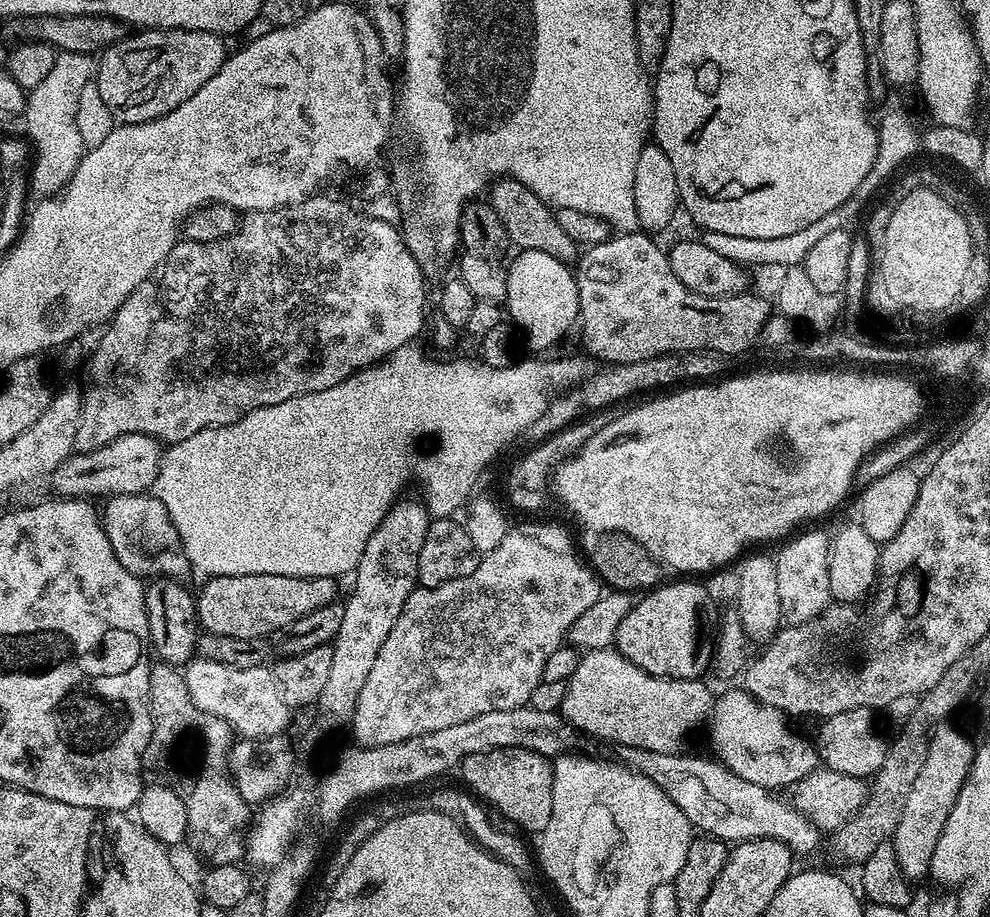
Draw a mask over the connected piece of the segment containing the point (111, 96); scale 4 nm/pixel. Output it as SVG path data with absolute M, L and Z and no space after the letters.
M166 28L163 30L140 30L136 34L137 36L125 35L123 40L119 40L118 43L105 48L99 57L98 67L94 73L94 82L98 86L98 94L102 94L102 102L106 102L110 114L120 124L141 124L147 120L162 118L166 114L170 114L170 110L182 106L182 102L186 102L186 98L190 98L190 94L198 94L198 90L202 90L202 86L206 86L206 82L210 82L210 78L214 78L214 74L218 74L218 70L224 65L226 59L224 44L220 41L223 39L215 32L203 32L202 30L190 30L189 28Z

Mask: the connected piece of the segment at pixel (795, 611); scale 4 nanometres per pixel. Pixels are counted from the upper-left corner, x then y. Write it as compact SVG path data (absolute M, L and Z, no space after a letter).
M803 532L796 534L801 534L801 536L793 535L787 541L789 544L774 556L778 570L780 610L783 619L794 624L801 624L814 618L833 603L830 594L830 566L828 565L832 553L829 533Z

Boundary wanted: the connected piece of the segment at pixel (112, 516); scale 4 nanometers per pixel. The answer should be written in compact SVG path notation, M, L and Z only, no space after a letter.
M142 492L122 494L107 497L103 504L102 523L106 538L110 538L118 562L122 562L130 574L141 578L184 578L190 572L188 555L178 538L178 530L174 530L174 522L170 522L170 514L166 514L166 506L162 506L157 496Z

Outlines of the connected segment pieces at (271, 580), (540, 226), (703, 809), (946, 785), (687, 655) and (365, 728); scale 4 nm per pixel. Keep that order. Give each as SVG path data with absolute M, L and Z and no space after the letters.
M238 574L237 576L214 576L203 581L205 584L201 586L200 592L195 593L196 597L196 618L199 627L204 632L210 634L218 634L226 638L246 638L247 640L259 640L261 638L271 637L271 632L283 633L285 630L291 629L294 622L298 622L306 614L310 614L310 610L318 610L325 608L326 605L333 603L337 599L336 584L337 581L330 576L287 576L286 574Z
M500 178L491 185L491 192L491 206L502 222L503 229L508 235L509 245L520 250L542 250L542 254L550 254L563 264L575 265L578 259L578 245L555 220L555 211L545 204L542 198L538 198L538 194L530 190L530 186L517 180Z
M619 745L614 756L619 763L633 772L650 778L686 814L693 829L709 837L725 842L774 838L786 845L797 857L812 852L820 844L822 833L815 828L787 799L779 800L775 791L738 778L726 765L715 758L684 756L683 751L674 754L658 754L654 750L642 750L638 746Z
M952 722L932 729L928 737L926 762L922 762L922 770L918 770L918 778L914 778L914 786L910 786L906 806L902 806L902 818L898 818L896 832L890 841L905 880L915 882L929 875L934 846L938 846L938 838L942 838L942 826L946 826L946 818L950 818L950 810L954 810L958 790L962 790L966 782L973 755L974 744Z
M684 578L681 584L661 583L632 605L630 614L618 626L617 652L634 666L652 676L665 676L667 680L699 680L707 668L714 664L714 649L718 635L716 604L700 584L691 584Z
M540 520L537 524L520 524L517 528L509 527L501 535L498 546L494 550L481 555L474 574L466 574L462 578L454 578L450 582L442 582L442 586L422 588L417 586L406 599L402 607L401 616L390 630L389 637L382 643L381 650L374 660L370 674L366 675L366 682L358 694L357 706L350 721L352 736L361 748L378 748L390 746L398 742L406 742L406 738L421 736L434 730L446 730L446 726L458 726L458 722L466 722L466 718L478 718L478 714L490 714L492 710L514 710L528 704L530 682L540 680L542 666L546 666L546 658L554 654L568 639L570 626L578 622L578 618L585 610L590 610L594 602L602 594L600 576L576 553L572 545L572 536L560 524L551 524L548 520Z

